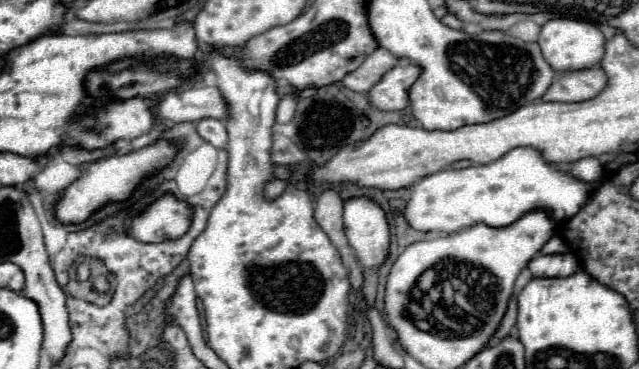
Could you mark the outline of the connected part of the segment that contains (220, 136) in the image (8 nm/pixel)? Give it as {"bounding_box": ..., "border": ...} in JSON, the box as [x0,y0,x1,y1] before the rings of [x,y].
{"bounding_box":[196,118,228,148],"border":[[[204,118],[204,120],[198,122],[196,128],[198,128],[198,134],[200,134],[206,142],[214,144],[216,148],[226,148],[226,144],[228,144],[228,134],[226,134],[226,126],[224,126],[222,120]]]}

